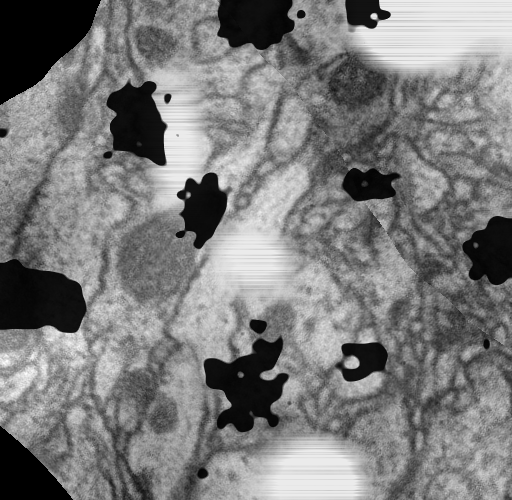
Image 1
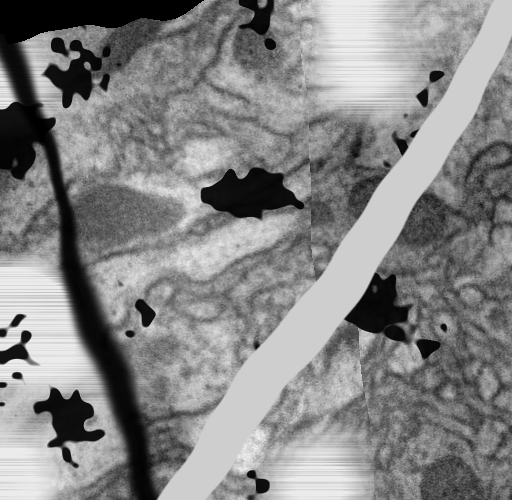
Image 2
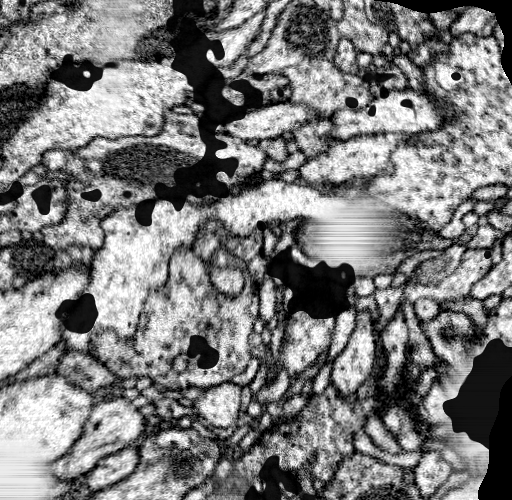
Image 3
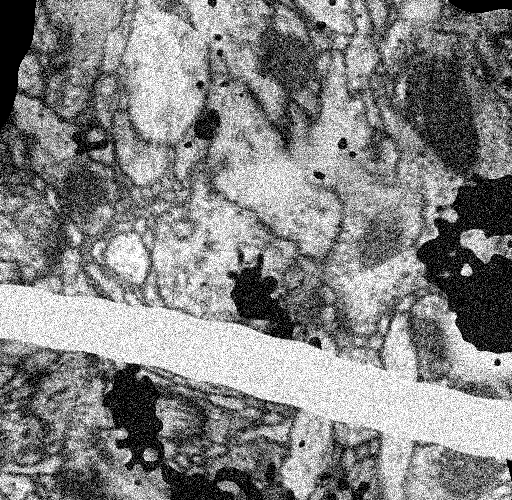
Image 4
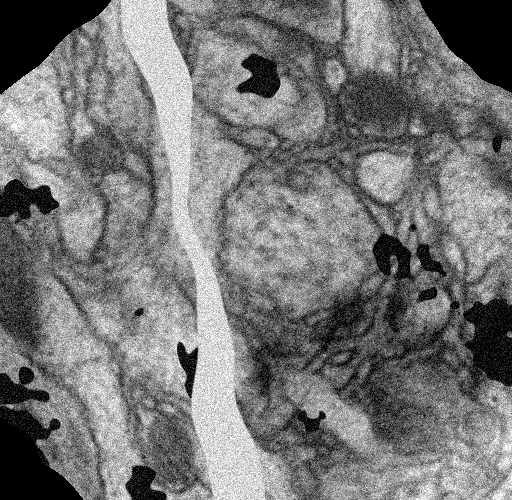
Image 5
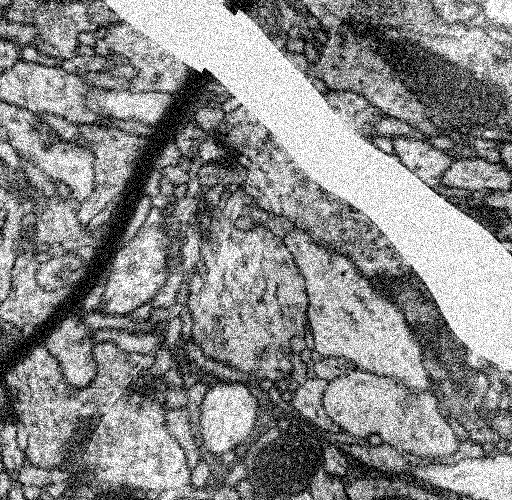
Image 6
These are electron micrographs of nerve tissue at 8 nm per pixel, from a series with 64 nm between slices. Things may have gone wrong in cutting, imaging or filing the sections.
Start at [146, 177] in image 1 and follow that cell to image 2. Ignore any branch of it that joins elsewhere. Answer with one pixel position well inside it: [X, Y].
[158, 160]

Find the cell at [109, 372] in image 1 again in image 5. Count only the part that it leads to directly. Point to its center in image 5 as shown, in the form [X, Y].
[83, 224]

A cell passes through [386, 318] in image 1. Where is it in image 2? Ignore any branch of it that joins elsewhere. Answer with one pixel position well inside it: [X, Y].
[351, 371]

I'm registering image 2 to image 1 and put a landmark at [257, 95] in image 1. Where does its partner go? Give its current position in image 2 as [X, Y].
[295, 144]

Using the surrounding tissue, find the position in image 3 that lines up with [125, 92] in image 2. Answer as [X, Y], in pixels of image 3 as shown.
[167, 79]

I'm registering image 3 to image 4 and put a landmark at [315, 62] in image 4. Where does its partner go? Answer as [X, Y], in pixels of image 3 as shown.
[19, 240]

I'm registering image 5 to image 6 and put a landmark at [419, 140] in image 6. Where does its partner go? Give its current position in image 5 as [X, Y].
[66, 255]

